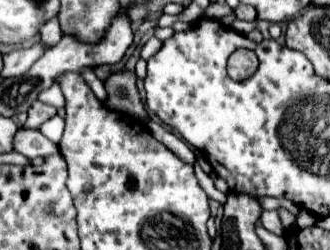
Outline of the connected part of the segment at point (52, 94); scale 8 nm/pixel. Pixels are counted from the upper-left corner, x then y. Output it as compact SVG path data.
M53 83L49 89L41 91L41 95L39 95L39 101L47 103L47 105L51 105L51 107L57 107L57 109L61 109L61 107L65 105L65 97L63 97L63 93L61 93L61 87L59 87L59 83Z

